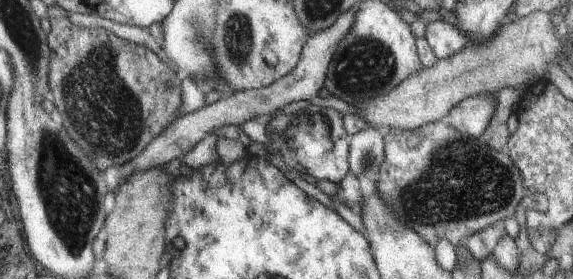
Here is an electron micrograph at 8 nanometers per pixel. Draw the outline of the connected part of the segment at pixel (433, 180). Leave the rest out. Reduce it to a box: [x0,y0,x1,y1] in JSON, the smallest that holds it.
[376,121,525,246]

